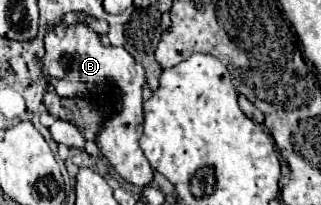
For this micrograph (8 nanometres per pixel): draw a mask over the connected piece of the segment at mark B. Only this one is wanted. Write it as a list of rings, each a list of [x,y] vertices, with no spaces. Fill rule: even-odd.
[[[86,24],[48,26],[44,44],[46,54],[42,58],[42,74],[60,98],[96,100],[120,96],[112,114],[104,118],[96,144],[124,182],[138,188],[148,186],[152,182],[152,168],[138,146],[142,134],[142,86],[146,84],[144,68],[122,46],[104,46],[100,34]]]

